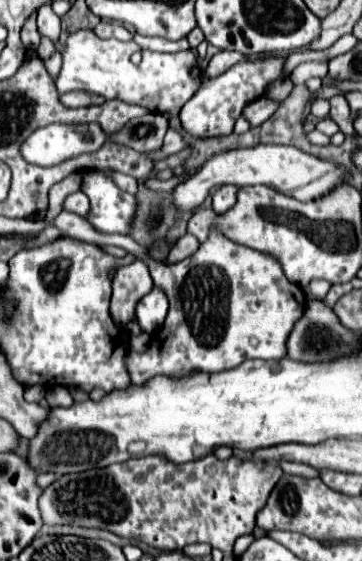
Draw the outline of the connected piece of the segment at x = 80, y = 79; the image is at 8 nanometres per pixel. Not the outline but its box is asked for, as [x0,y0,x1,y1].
[56,31,294,119]

